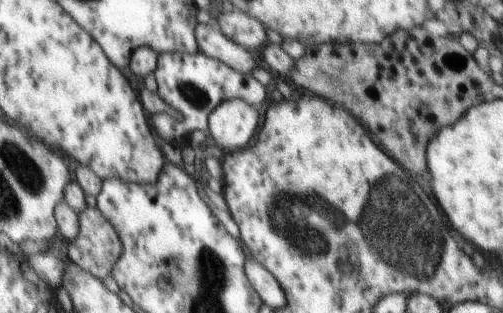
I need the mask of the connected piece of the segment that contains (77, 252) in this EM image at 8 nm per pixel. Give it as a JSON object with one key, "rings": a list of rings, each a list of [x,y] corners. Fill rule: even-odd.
{"rings":[[[86,205],[79,214],[79,221],[81,228],[79,235],[67,245],[72,257],[98,278],[113,276],[113,268],[123,253],[123,242],[119,232],[98,206],[91,208]]]}

